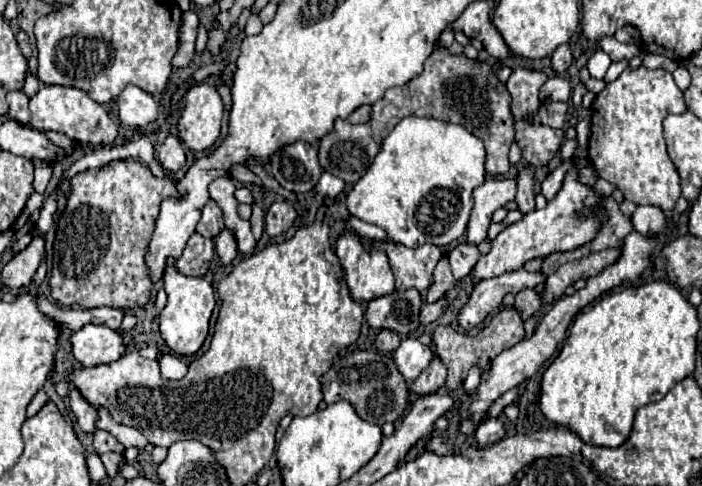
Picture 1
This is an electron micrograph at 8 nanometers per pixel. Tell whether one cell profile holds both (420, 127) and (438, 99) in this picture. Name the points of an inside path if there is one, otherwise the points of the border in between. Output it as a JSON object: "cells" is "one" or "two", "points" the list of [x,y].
{"cells":"two","points":[[380,145],[393,131],[393,128],[407,116],[429,117],[454,122],[455,124],[465,126],[465,128],[468,128],[479,138]]}

